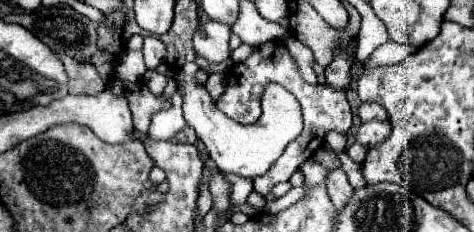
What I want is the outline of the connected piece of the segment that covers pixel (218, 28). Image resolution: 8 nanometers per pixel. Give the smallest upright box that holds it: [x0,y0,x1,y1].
[192,21,230,63]

